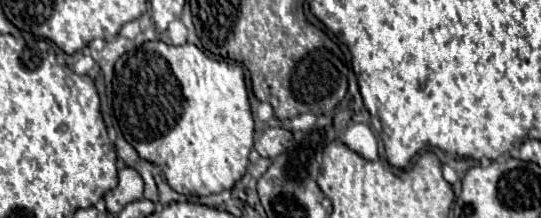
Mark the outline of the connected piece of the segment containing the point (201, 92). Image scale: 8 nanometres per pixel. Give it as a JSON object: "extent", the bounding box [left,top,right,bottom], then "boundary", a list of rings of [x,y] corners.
{"extent":[114,40,254,196],"boundary":[[[160,40],[120,56],[114,68],[114,116],[124,138],[136,148],[140,158],[158,164],[168,184],[180,194],[208,196],[230,190],[246,172],[248,154],[254,146],[254,120],[250,112],[244,72],[238,64],[210,58],[194,44],[170,46]]]}

